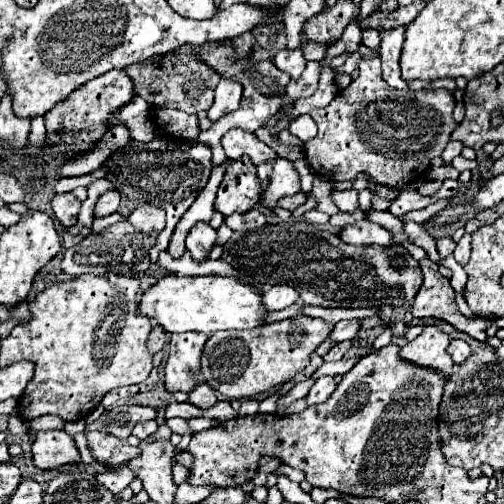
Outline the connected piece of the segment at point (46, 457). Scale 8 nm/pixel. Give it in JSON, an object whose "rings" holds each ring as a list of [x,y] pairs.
{"rings":[[[47,430],[39,432],[33,442],[33,462],[39,470],[51,470],[65,464],[79,464],[81,456],[67,432]]]}

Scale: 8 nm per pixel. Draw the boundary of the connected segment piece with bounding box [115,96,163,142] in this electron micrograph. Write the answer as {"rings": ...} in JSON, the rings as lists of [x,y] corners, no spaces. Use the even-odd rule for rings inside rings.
{"rings":[[[135,96],[133,102],[129,102],[129,106],[123,106],[115,118],[117,122],[123,122],[131,128],[131,134],[135,140],[151,142],[151,140],[163,138],[155,128],[153,118],[149,116],[149,104],[139,96]]]}

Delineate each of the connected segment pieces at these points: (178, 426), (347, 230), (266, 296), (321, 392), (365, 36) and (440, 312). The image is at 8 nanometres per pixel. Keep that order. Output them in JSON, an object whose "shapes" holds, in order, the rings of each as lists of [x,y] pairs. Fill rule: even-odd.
{"shapes":[[[[182,418],[165,419],[165,425],[167,425],[174,433],[177,433],[181,436],[186,434],[192,435],[194,433],[189,428],[186,420]],[[175,420],[177,421],[175,422]]],[[[359,220],[355,224],[343,226],[339,232],[339,238],[345,244],[381,244],[381,246],[385,246],[391,242],[391,232],[375,222]]],[[[271,286],[269,290],[263,292],[263,306],[267,312],[283,310],[295,304],[297,300],[299,300],[299,294],[291,286]]],[[[323,376],[323,378],[319,378],[319,380],[315,380],[315,384],[311,386],[311,390],[309,390],[309,394],[305,396],[305,402],[307,402],[307,406],[315,406],[315,404],[321,404],[321,402],[325,402],[331,394],[333,394],[333,390],[335,390],[335,380],[333,380],[333,376]]],[[[367,29],[362,31],[362,44],[372,49],[379,49],[381,38],[377,30]]],[[[429,258],[421,260],[421,270],[423,270],[423,286],[417,292],[417,298],[413,302],[413,316],[415,318],[437,318],[443,322],[449,322],[453,328],[459,332],[469,334],[475,340],[485,340],[485,328],[489,320],[485,318],[465,318],[457,304],[455,304],[455,292],[449,284],[447,278],[443,278],[437,270],[439,266],[431,262]]]]}

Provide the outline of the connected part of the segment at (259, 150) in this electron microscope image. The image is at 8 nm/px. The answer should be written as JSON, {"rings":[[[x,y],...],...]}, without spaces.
{"rings":[[[229,130],[223,140],[221,140],[223,148],[225,148],[225,154],[229,160],[237,160],[239,156],[249,156],[251,162],[255,166],[263,164],[263,162],[269,162],[269,160],[275,160],[277,158],[277,152],[273,148],[269,148],[267,144],[263,144],[255,134],[251,132],[245,132],[245,130]]]}

